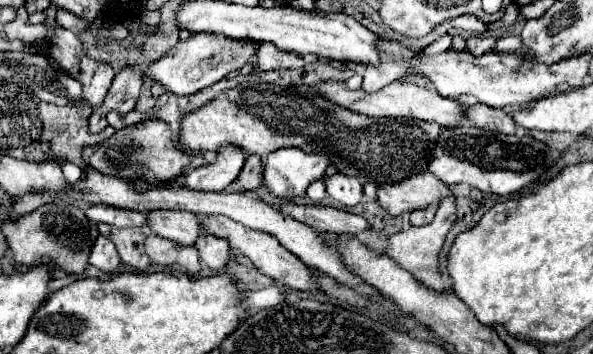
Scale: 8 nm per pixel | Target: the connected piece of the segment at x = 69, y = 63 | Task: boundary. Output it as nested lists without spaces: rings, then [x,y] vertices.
[[[61,26],[53,28],[51,34],[51,58],[61,64],[67,72],[71,72],[73,78],[77,78],[77,64],[83,56],[83,46],[81,40],[71,32]]]

